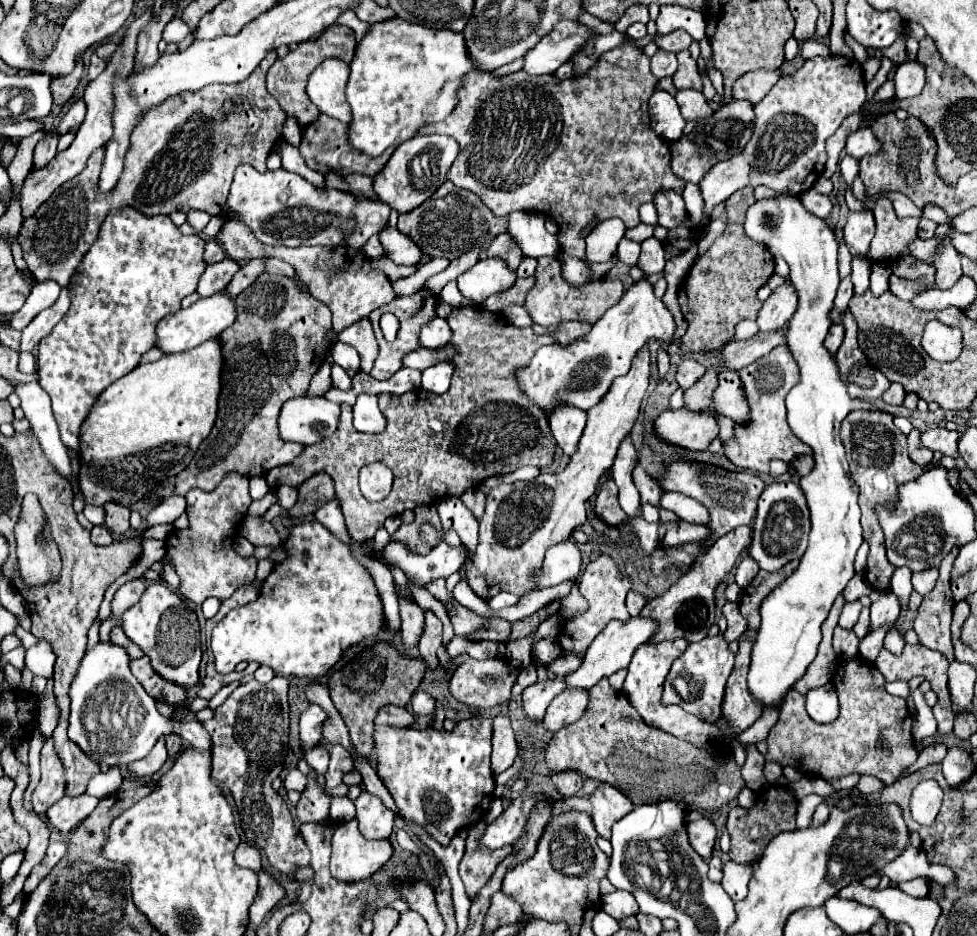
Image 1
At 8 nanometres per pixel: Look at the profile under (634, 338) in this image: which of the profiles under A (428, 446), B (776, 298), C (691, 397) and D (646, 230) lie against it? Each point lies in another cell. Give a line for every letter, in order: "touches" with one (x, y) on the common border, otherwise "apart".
A: touches (518, 382)
B: apart
C: apart
D: apart

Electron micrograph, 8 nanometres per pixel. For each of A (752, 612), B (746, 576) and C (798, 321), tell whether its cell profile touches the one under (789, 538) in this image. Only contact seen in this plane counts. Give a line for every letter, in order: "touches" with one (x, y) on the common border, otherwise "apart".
A: touches (781, 567)
B: touches (754, 559)
C: touches (809, 517)

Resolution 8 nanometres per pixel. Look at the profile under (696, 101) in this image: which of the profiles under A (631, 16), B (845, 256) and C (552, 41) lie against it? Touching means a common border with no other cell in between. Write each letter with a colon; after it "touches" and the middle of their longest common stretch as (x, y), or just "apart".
A: apart
B: apart
C: apart

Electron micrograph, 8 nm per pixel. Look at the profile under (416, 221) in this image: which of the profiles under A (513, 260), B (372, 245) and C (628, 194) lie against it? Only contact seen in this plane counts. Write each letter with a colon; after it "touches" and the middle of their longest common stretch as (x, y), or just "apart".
A: touches (498, 235)
B: apart
C: touches (478, 197)

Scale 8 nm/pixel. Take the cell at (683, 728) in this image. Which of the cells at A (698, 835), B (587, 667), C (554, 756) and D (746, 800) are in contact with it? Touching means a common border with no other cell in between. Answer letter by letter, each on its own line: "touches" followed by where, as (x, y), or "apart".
A: apart
B: touches (634, 652)
C: touches (663, 729)
D: apart

